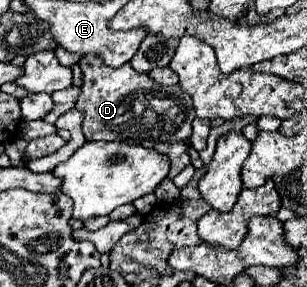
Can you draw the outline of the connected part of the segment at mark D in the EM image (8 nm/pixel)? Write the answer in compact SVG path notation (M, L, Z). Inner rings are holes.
M83 56L79 68L83 72L83 84L75 108L85 114L81 130L89 142L117 140L153 148L155 142L181 142L191 138L195 110L191 98L181 92L179 86L163 88L147 74L135 72L129 64L111 68L95 56ZM163 118L165 122L161 122Z

